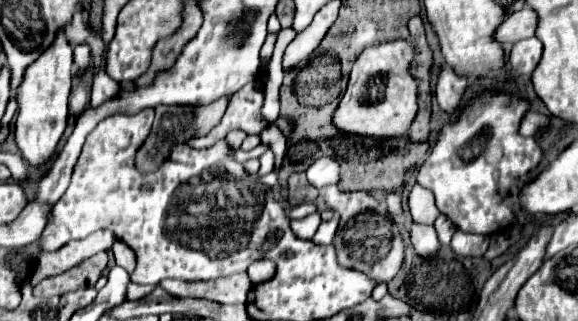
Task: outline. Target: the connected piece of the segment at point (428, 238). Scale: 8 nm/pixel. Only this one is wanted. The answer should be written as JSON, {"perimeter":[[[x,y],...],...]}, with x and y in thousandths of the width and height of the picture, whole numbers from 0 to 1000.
{"perimeter":[[[713,698],[713,766],[720,779],[720,791],[734,810],[751,804],[761,785],[761,754],[754,735],[754,717],[747,704],[727,704],[727,698]]]}

